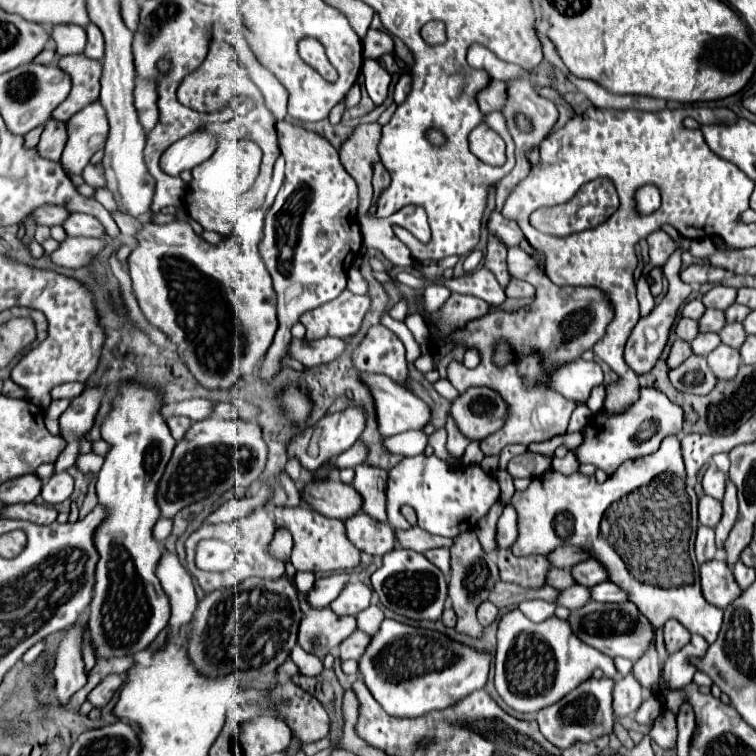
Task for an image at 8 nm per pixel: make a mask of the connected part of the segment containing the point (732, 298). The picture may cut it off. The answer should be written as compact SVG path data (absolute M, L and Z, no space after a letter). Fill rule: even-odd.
M714 285L702 297L702 303L706 307L714 307L714 309L728 309L730 305L736 303L736 289L734 287L726 287L726 285Z

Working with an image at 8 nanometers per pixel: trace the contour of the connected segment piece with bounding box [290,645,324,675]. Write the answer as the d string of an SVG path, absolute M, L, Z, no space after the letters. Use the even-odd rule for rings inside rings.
M296 645L296 647L292 649L290 659L298 665L298 669L300 669L302 675L320 675L320 673L324 671L322 659L310 657L310 653L304 653L304 649L300 649L300 645Z

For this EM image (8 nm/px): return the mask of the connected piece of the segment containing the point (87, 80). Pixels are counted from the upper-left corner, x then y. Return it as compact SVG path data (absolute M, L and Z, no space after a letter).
M66 55L58 59L58 67L72 77L72 93L54 109L52 117L68 121L72 113L84 109L92 101L98 101L102 63L92 61L86 55Z

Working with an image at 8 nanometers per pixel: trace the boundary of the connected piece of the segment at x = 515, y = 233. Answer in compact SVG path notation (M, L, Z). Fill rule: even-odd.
M498 211L492 213L488 227L490 227L490 233L496 235L496 237L500 237L508 247L518 245L524 238L522 231L520 231L520 227L516 225L516 221L502 217Z

